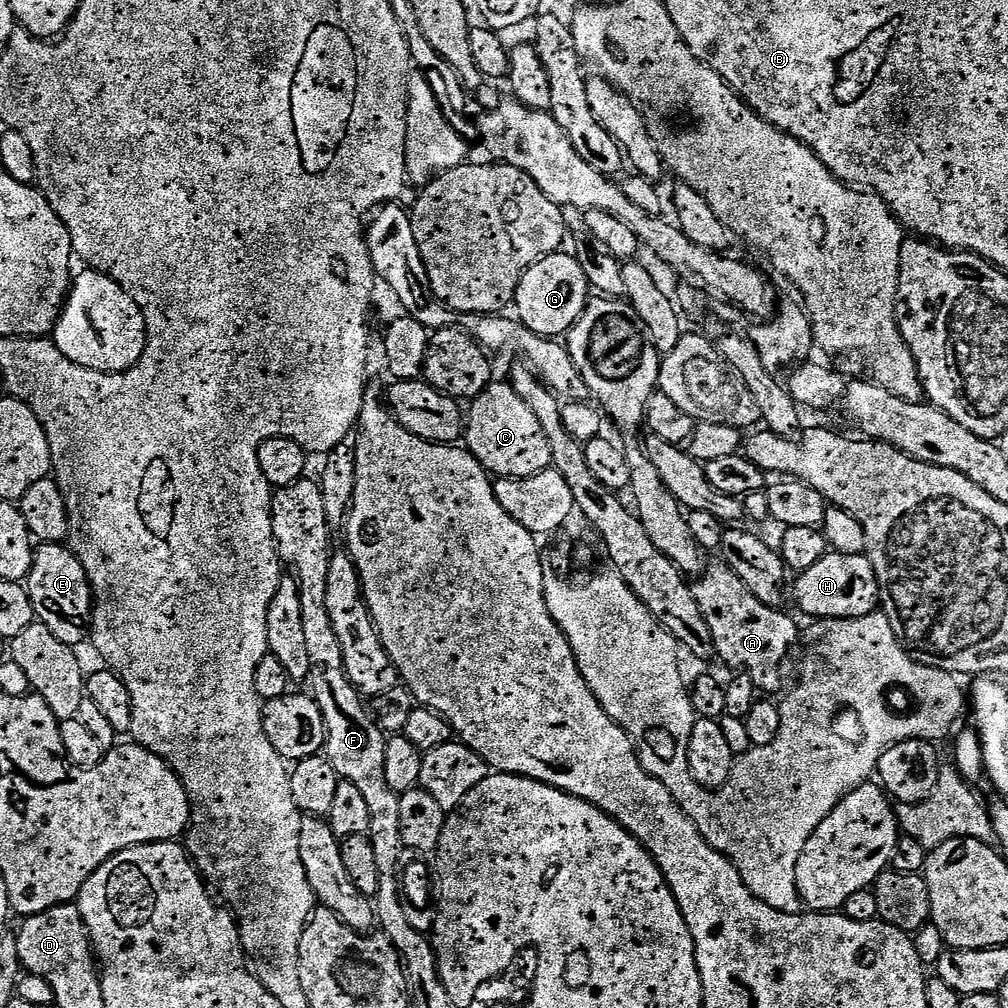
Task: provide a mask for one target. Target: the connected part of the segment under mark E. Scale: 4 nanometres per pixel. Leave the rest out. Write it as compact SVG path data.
M41 543L35 549L32 572L27 576L26 587L39 623L45 624L66 645L76 646L83 636L85 639L94 611L92 583L88 580L88 571L71 547L63 543Z

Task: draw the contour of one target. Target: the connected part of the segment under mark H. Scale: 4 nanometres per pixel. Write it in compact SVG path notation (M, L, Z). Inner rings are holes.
M829 550L815 562L814 566L801 571L796 580L796 604L808 616L821 616L827 622L858 619L877 611L880 596L882 600L882 580L876 577L876 568L859 552L842 553Z

